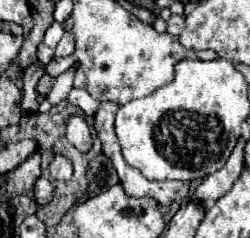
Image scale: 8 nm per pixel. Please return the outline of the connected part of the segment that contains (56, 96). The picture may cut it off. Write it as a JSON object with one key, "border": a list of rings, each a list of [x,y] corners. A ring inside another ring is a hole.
{"border":[[[73,68],[67,70],[67,72],[63,72],[63,74],[59,74],[59,76],[55,78],[55,84],[53,84],[51,92],[47,94],[47,100],[51,102],[51,106],[57,106],[59,102],[67,100],[69,92],[71,92],[71,88],[73,88],[73,78],[75,78],[75,70],[73,70]]]}

